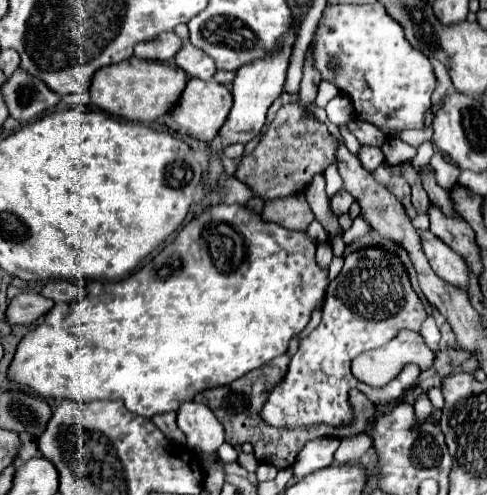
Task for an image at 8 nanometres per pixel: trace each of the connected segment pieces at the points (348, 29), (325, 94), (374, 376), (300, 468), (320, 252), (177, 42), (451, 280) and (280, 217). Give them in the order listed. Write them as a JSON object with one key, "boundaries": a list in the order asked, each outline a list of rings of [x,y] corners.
{"boundaries":[[[[373,3],[373,5],[331,5],[331,7],[325,7],[323,17],[319,21],[319,29],[315,33],[315,53],[313,53],[313,59],[315,59],[315,67],[321,71],[321,77],[331,81],[331,83],[335,83],[341,89],[341,93],[351,99],[355,115],[361,121],[367,121],[367,123],[373,123],[375,127],[379,127],[385,133],[385,137],[395,137],[397,133],[401,133],[405,129],[419,129],[419,127],[425,125],[425,113],[431,107],[431,93],[433,93],[433,89],[437,85],[437,79],[433,75],[433,67],[431,67],[429,59],[419,49],[411,47],[411,43],[405,39],[403,27],[399,23],[395,23],[395,19],[383,9],[383,5]]],[[[321,81],[315,103],[317,106],[325,108],[327,103],[337,95],[339,95],[339,89],[335,85],[331,85],[327,81]]],[[[401,331],[391,343],[387,343],[387,347],[383,349],[375,349],[375,351],[367,351],[367,353],[361,353],[359,357],[353,359],[353,373],[359,381],[371,385],[371,387],[383,387],[387,385],[389,381],[393,381],[401,371],[403,367],[407,365],[417,365],[421,371],[427,371],[435,361],[435,353],[425,345],[423,337],[415,331]]],[[[317,439],[317,441],[307,441],[303,451],[299,451],[297,461],[293,465],[293,475],[295,479],[301,479],[313,471],[325,469],[333,465],[333,455],[339,447],[337,439]]],[[[327,241],[327,243],[323,243],[323,245],[317,247],[317,263],[321,267],[329,267],[331,259],[333,259],[333,249],[331,249],[331,243]]],[[[173,31],[159,33],[159,37],[135,45],[135,57],[151,59],[151,61],[171,61],[181,47],[183,47],[183,39]]],[[[419,231],[419,235],[423,241],[423,251],[437,277],[447,281],[447,285],[455,285],[457,289],[469,293],[469,269],[463,263],[463,259],[431,231],[423,231],[423,233]]],[[[303,193],[289,195],[283,199],[267,201],[263,209],[265,221],[275,221],[287,229],[299,229],[305,231],[309,223],[313,221],[313,211],[305,199]]]]}

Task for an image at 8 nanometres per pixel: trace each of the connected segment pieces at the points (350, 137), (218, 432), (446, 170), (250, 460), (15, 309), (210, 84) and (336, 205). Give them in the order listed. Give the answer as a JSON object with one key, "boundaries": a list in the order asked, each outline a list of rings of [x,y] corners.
{"boundaries":[[[[347,124],[340,126],[339,129],[341,137],[344,140],[344,143],[348,150],[352,154],[357,155],[361,145],[356,139],[356,137],[349,131]]],[[[183,403],[177,413],[177,425],[185,433],[187,443],[193,451],[215,453],[221,443],[225,443],[223,425],[203,403]]],[[[435,153],[431,157],[431,167],[435,167],[437,171],[437,183],[447,191],[451,193],[451,189],[455,187],[455,183],[459,183],[459,175],[461,175],[461,169],[451,165],[449,161],[443,159],[441,153]]],[[[235,447],[235,449],[239,451],[239,459],[237,459],[237,463],[239,463],[241,467],[245,467],[249,473],[255,473],[255,469],[259,467],[259,463],[255,461],[255,455],[253,455],[253,453],[243,453],[241,447]]],[[[21,293],[7,307],[9,325],[31,325],[53,307],[51,299],[41,297],[39,293]]],[[[189,79],[187,87],[183,89],[179,101],[163,115],[163,123],[181,135],[191,135],[199,141],[211,141],[219,127],[225,123],[229,111],[233,105],[233,95],[225,85],[219,85],[217,81],[201,81],[201,79]]],[[[339,189],[339,191],[331,197],[331,209],[333,209],[335,215],[347,213],[349,207],[351,207],[351,203],[353,203],[353,197],[351,197],[345,189]]]]}

